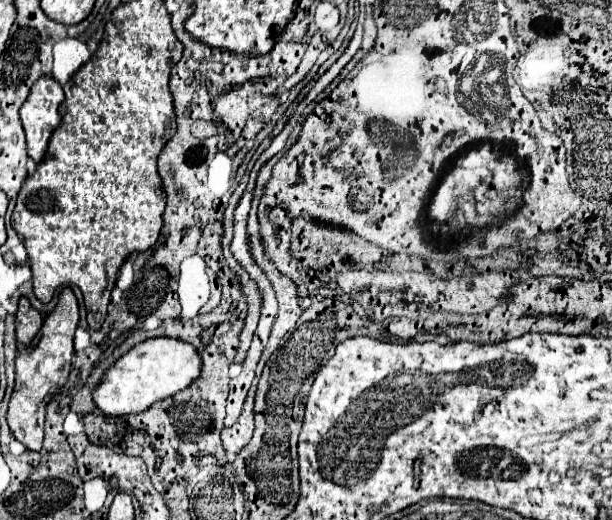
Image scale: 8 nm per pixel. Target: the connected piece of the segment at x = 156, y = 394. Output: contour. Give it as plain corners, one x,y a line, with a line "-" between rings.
175,338
145,340
125,352
113,366
109,366
93,390
93,402
99,412
107,416
125,416
147,410
153,402
177,394
187,388
201,374
201,358
197,350

